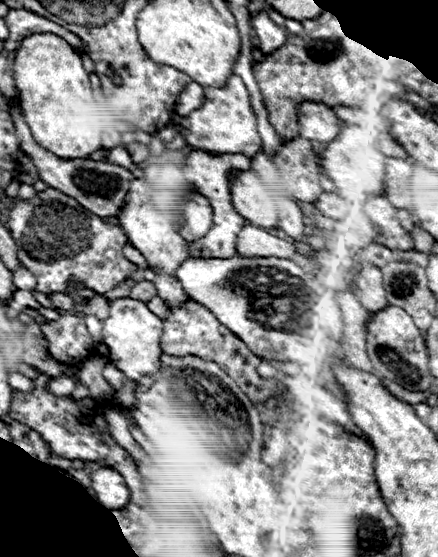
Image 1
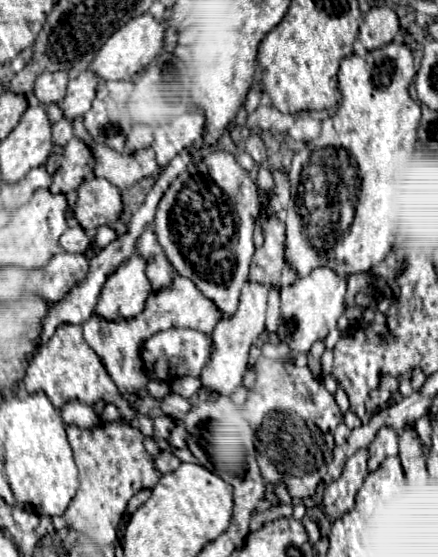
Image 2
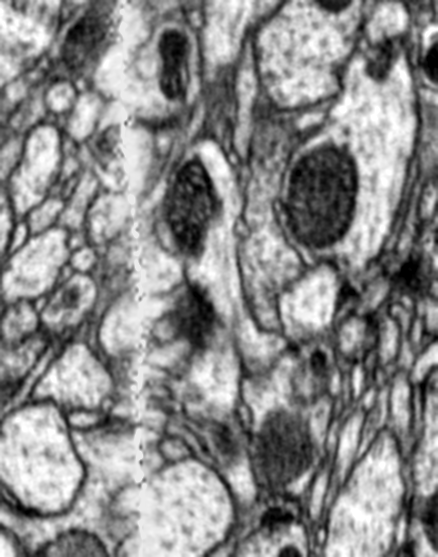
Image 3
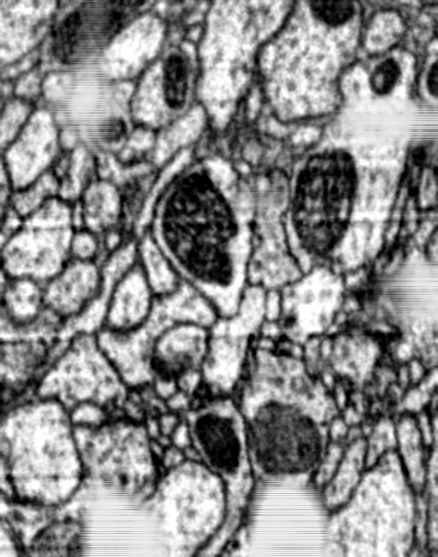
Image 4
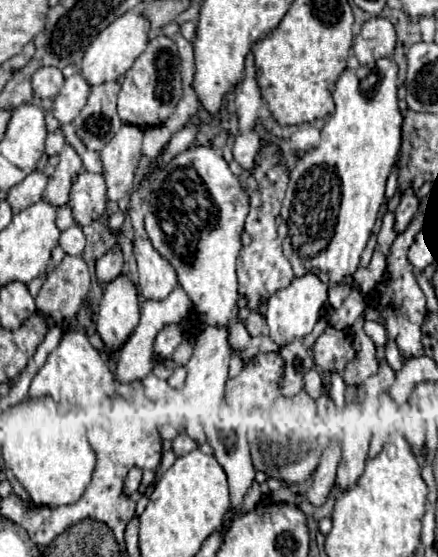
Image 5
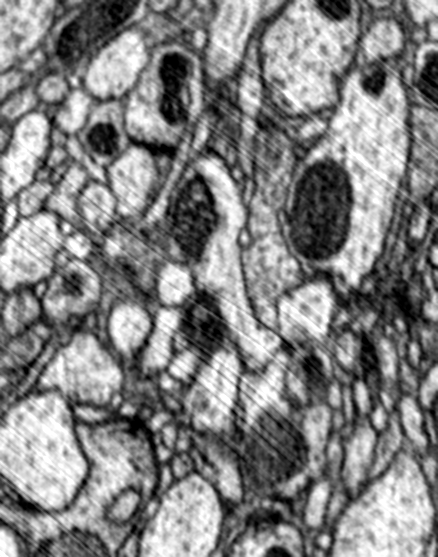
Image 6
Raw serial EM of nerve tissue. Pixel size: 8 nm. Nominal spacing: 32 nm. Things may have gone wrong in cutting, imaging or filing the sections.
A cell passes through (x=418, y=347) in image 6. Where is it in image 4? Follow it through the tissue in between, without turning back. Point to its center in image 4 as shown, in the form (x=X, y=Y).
(x=416, y=370)

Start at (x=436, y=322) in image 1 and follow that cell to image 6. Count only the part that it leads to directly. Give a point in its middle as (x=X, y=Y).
(x=115, y=69)

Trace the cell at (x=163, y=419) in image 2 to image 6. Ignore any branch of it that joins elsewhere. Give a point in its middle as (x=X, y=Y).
(x=169, y=431)

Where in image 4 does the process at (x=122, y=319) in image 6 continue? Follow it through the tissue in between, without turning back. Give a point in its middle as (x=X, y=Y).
(x=129, y=308)

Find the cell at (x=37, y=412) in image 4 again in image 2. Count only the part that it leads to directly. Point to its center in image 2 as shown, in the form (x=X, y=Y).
(x=28, y=459)

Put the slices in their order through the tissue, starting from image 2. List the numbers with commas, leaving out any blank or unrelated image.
2, 4, 1, 5, 3, 6

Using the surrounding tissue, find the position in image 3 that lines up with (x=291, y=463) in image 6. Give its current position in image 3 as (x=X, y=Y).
(x=299, y=463)

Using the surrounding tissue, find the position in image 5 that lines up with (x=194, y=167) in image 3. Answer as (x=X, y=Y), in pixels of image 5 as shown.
(x=186, y=169)

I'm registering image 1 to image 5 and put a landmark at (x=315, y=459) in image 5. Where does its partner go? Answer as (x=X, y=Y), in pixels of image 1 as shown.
(x=16, y=237)

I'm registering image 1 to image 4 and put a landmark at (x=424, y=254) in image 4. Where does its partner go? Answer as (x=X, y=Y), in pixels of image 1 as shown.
(x=114, y=465)

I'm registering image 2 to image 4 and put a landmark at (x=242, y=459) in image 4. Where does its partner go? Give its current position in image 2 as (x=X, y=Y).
(x=249, y=465)

